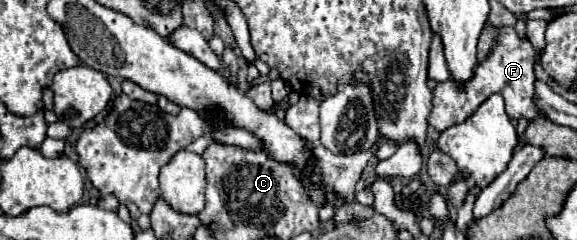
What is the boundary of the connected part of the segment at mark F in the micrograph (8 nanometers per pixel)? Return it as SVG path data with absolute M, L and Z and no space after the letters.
M513 26L499 28L497 40L495 40L491 52L487 54L487 58L483 62L477 64L475 76L473 76L473 80L469 80L469 84L465 84L465 88L459 90L457 84L453 84L451 80L437 84L437 88L433 90L433 108L431 108L431 116L429 116L429 126L443 132L443 130L451 128L453 124L465 122L491 94L503 96L509 118L515 118L515 120L541 118L543 114L535 104L535 80L537 80L535 64L541 62L541 56L543 56L543 50L535 50L533 44L527 38L521 38Z

